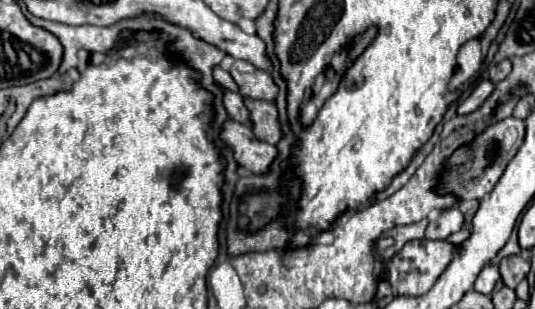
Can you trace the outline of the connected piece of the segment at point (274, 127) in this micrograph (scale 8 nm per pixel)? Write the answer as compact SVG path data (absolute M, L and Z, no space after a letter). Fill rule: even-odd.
M246 98L244 102L250 110L250 118L254 118L254 134L264 142L278 144L284 138L284 132L280 126L276 104L258 102L258 100L250 100L250 98Z

